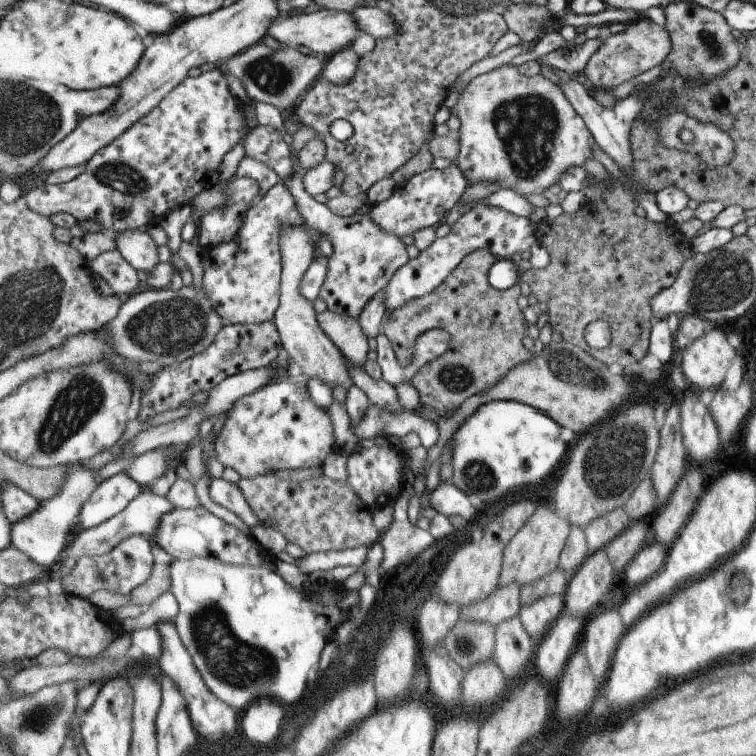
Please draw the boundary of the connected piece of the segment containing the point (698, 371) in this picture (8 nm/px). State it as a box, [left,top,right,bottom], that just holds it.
[682,325,735,394]

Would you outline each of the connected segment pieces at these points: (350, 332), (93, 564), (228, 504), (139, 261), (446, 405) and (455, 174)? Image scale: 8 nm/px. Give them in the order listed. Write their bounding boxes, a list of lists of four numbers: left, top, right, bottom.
[[318,309,371,366],[58,535,154,600],[210,477,263,530],[115,228,159,273],[384,250,533,416],[369,163,468,236]]

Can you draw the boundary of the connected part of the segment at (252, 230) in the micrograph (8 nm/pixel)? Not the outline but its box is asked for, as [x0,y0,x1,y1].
[203,182,305,325]

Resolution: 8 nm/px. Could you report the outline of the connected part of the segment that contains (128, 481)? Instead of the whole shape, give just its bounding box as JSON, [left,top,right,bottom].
[79,473,146,530]

